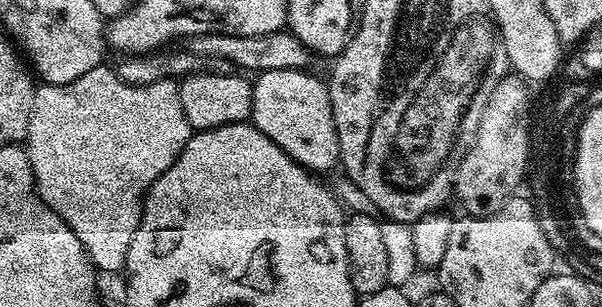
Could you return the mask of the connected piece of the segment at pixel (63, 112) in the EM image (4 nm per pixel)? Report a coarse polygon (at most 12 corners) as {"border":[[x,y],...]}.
{"border":[[175,78],[37,86],[36,192],[97,271],[193,133]]}

